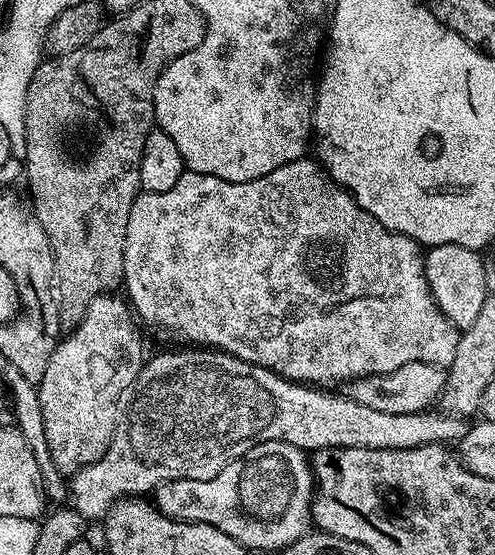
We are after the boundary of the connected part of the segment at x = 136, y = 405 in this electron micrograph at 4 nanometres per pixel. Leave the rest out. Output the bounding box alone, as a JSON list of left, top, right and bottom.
[72,347,468,519]

